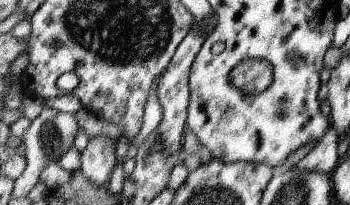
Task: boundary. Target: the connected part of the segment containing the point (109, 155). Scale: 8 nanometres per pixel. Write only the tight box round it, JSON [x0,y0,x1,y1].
[81,134,118,187]

